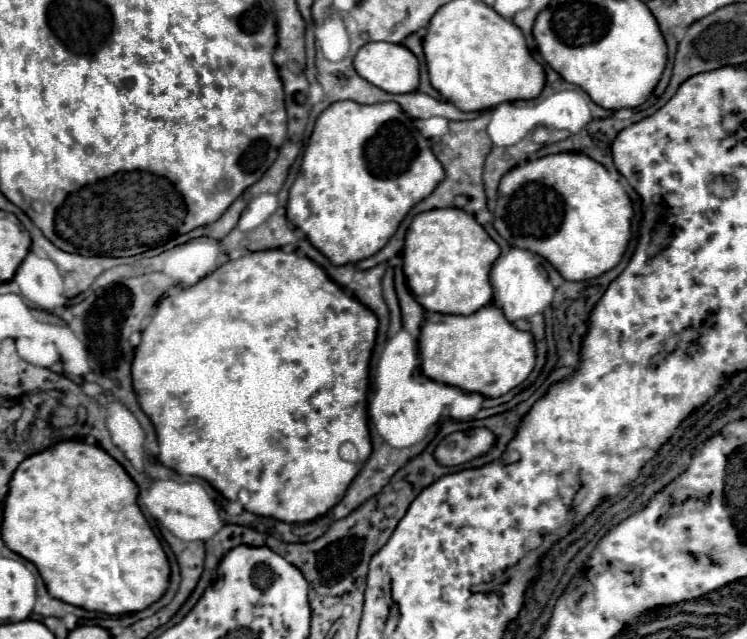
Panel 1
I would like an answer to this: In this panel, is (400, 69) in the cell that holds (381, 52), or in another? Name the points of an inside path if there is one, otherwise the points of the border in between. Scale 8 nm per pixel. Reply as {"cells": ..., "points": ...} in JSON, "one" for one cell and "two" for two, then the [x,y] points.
{"cells":"one","points":[[389,64]]}

